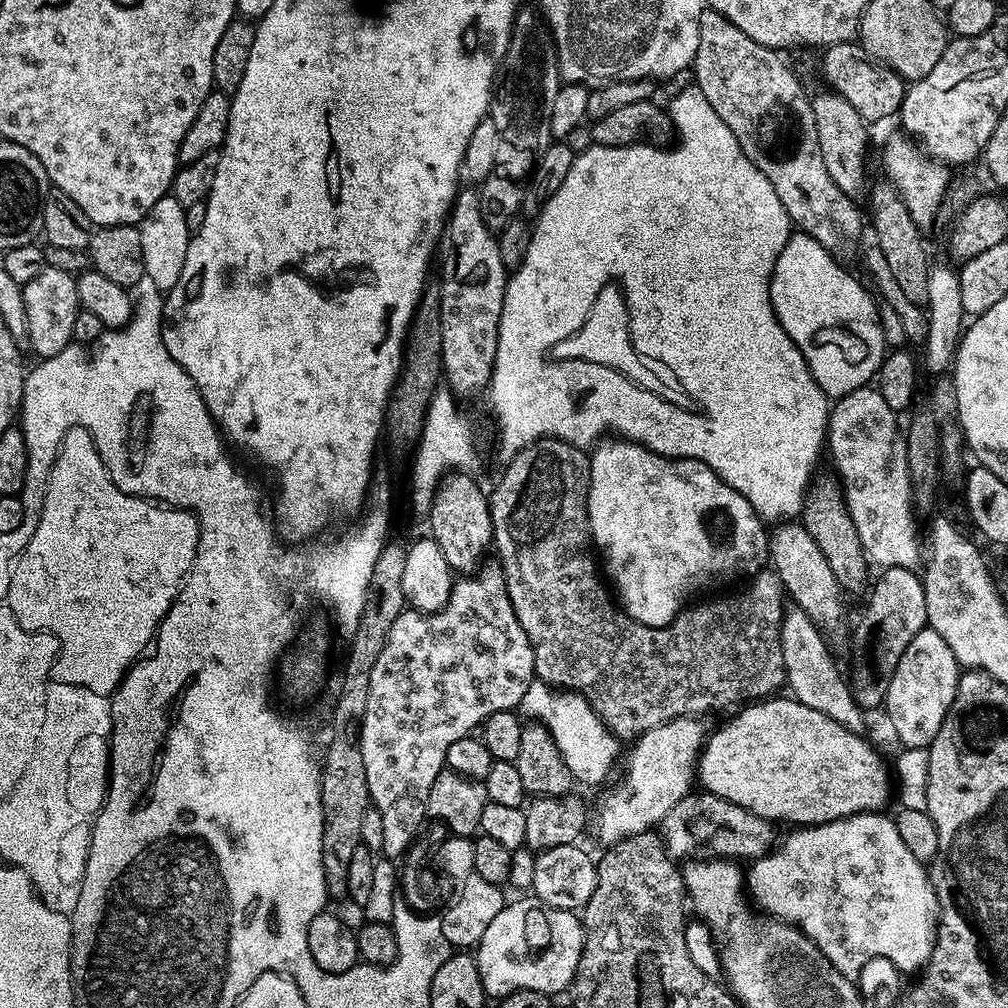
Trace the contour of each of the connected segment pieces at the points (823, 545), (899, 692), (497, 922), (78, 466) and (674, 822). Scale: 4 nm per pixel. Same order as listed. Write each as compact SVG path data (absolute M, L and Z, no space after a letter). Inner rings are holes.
M832 474L822 477L820 481L818 480L809 487L804 497L803 526L814 542L818 544L819 549L822 550L822 555L826 558L827 565L834 572L834 578L837 579L841 589L848 594L849 592L860 591L863 593L869 583L868 568L870 569L870 561L862 550L858 530L854 530L850 510L844 501L843 483Z
M925 626L921 632L914 634L910 646L906 646L906 654L902 654L902 658L898 662L898 670L894 670L894 678L890 678L890 690L883 702L883 707L888 708L888 720L892 723L892 728L896 731L896 736L901 740L901 745L905 749L927 748L934 742L934 738L938 734L938 730L942 730L942 722L954 702L961 675L962 669L954 658L954 650L950 650L950 646L946 646L946 641L933 628Z
M537 898L516 900L505 903L498 915L490 921L486 934L482 934L480 943L474 949L478 974L482 974L482 986L485 997L503 998L518 990L538 990L557 994L571 989L572 979L578 970L578 958L582 958L584 945L584 926L581 917L575 911L555 909Z
M71 428L60 443L54 466L50 470L50 478L46 486L46 498L42 502L42 514L38 518L38 526L25 546L23 552L12 565L12 588L16 590L43 590L54 594L54 614L52 615L52 629L59 633L60 641L66 654L66 660L60 667L63 676L72 677L76 683L88 684L98 692L115 692L124 673L136 663L138 657L145 651L144 647L153 643L156 629L163 622L170 606L178 598L180 589L188 578L188 572L194 566L194 558L200 541L200 523L187 508L173 508L161 506L143 496L128 496L110 478L108 468L96 449L94 438L90 430L85 428Z
M693 790L671 807L658 825L660 837L669 856L677 862L689 858L755 858L773 847L773 825L758 814L734 802L715 796L712 792ZM688 856L688 857L687 857Z

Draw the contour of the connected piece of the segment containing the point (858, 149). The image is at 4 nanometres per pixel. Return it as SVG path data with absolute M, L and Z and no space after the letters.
M823 90L817 96L811 97L812 109L814 110L814 126L818 126L818 147L822 150L822 162L826 162L826 170L830 173L830 178L834 178L834 182L845 192L848 196L856 198L859 197L859 192L862 193L869 187L870 179L868 180L868 128L869 125L858 114L858 110L854 110L854 106L850 106L850 102L846 102L846 98L842 98L837 92L831 90Z

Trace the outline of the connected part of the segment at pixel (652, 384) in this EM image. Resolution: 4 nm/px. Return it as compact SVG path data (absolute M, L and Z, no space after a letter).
M609 282L606 286L602 286L602 290L598 290L598 298L594 298L594 306L590 306L590 314L582 322L580 329L559 340L550 349L550 356L553 361L583 362L618 370L618 374L630 377L638 386L658 394L661 400L670 402L679 408L691 409L693 407L694 401L687 390L675 382L664 384L663 378L652 369L655 367L633 346L628 325L628 303L624 301L624 289L619 283Z

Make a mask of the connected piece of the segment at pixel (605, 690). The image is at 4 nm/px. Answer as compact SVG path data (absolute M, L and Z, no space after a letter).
M545 438L536 440L516 453L507 461L508 469L500 480L500 485L490 492L490 507L492 510L492 538L495 551L500 551L498 562L504 569L504 577L510 594L510 602L514 606L514 614L518 614L518 622L522 622L522 630L530 638L532 645L536 647L536 675L539 683L549 685L557 690L579 692L592 704L592 708L599 714L600 719L608 729L621 741L631 741L639 737L641 732L648 732L654 726L662 726L674 718L683 716L703 717L703 712L712 712L715 708L728 708L731 704L743 705L745 702L756 702L761 698L771 697L779 688L785 687L784 659L782 658L782 642L780 631L786 611L786 593L782 581L776 571L761 570L747 581L748 588L728 596L725 600L712 600L708 604L708 616L687 616L681 614L674 621L674 629L671 627L655 628L654 626L642 626L634 618L625 616L618 607L617 601L610 595L601 573L598 571L598 560L594 555L592 543L592 531L588 521L588 483L590 482L589 453L583 448L575 448L561 440Z

